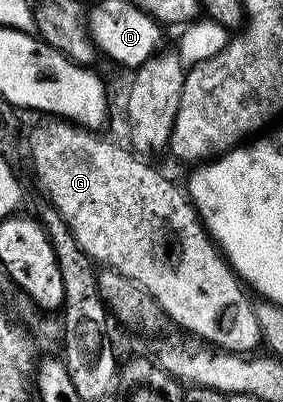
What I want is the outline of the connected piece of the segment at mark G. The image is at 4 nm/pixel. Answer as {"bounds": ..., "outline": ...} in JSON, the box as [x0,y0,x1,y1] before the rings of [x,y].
{"bounds":[29,118,263,356],"outline":[[[53,118],[48,122],[50,122],[48,126],[39,126],[29,134],[29,148],[31,150],[33,170],[37,182],[42,189],[40,190],[42,195],[48,198],[53,207],[56,208],[67,225],[69,232],[84,253],[87,254],[87,257],[91,259],[92,263],[108,270],[116,270],[121,276],[136,282],[163,309],[163,313],[167,315],[172,323],[176,322],[181,329],[188,330],[189,333],[196,334],[199,338],[204,338],[202,340],[204,343],[220,350],[229,350],[233,354],[244,356],[258,351],[255,349],[260,348],[263,337],[261,336],[261,328],[257,324],[253,302],[247,299],[248,291],[241,285],[235,271],[227,265],[227,260],[223,257],[219,247],[211,241],[207,231],[204,230],[202,221],[199,215],[196,214],[195,208],[191,205],[186,193],[180,187],[178,190],[161,171],[154,170],[151,166],[146,166],[143,163],[146,161],[142,157],[136,156],[130,149],[124,148],[122,150],[117,143],[110,142],[107,138],[98,138],[95,135],[98,133],[92,132],[90,129],[84,128],[70,120]]]}

